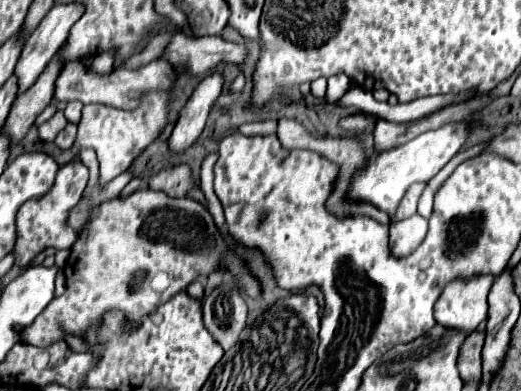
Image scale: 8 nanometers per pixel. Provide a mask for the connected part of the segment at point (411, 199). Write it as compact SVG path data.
M415 183L413 187L409 187L409 193L403 195L399 207L395 209L397 213L391 217L391 223L403 221L403 219L407 219L407 217L411 217L411 215L417 213L417 201L419 201L423 189L425 189L425 183Z

